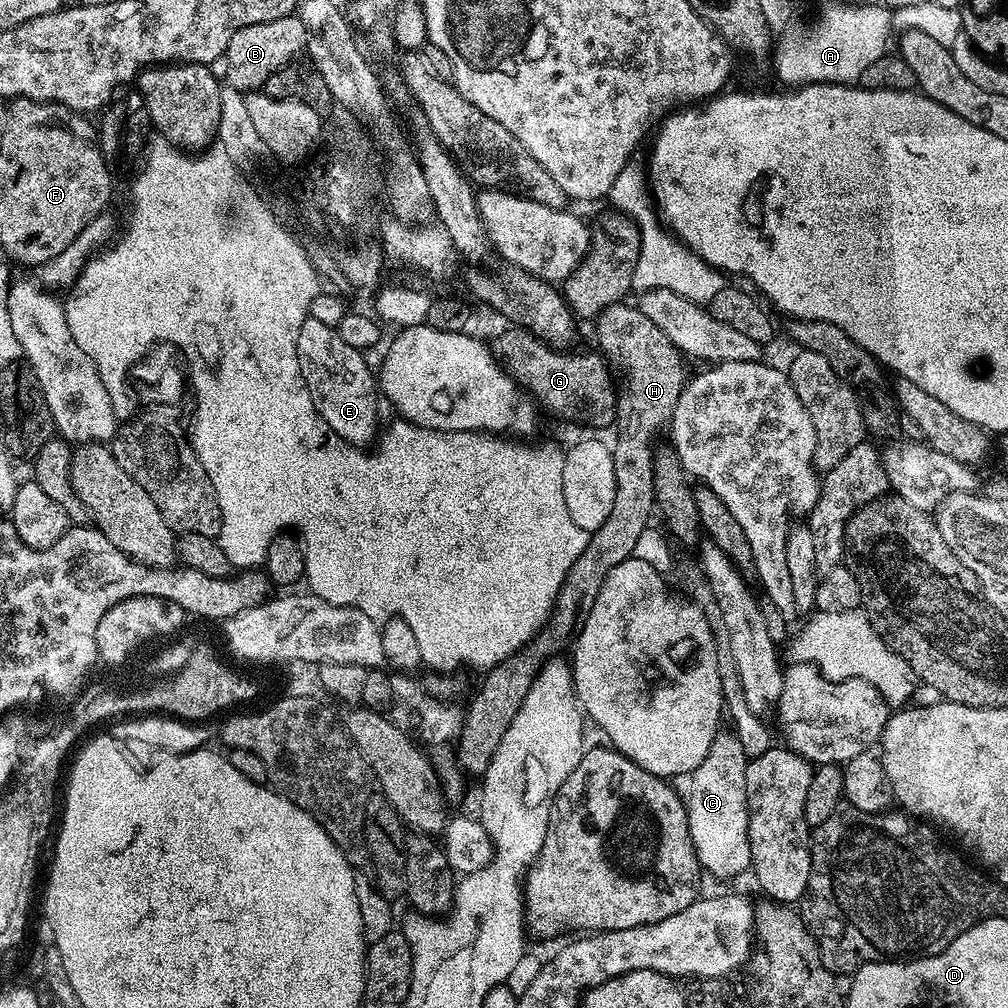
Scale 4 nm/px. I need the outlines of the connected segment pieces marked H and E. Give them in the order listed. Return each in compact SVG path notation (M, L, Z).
M621 302L606 306L605 309L602 309L602 311L594 317L594 324L596 324L596 340L600 343L600 345L598 345L599 349L609 361L615 362L615 360L617 360L617 362L624 367L625 374L628 375L628 377L624 380L624 384L622 380L622 387L619 389L616 398L616 409L614 412L614 421L616 420L617 426L620 427L620 429L616 432L616 444L613 443L611 445L614 462L614 478L617 479L614 506L611 507L610 514L606 517L606 522L603 522L602 526L590 533L588 541L586 542L586 550L582 550L582 554L578 554L578 558L574 558L574 566L570 566L570 570L566 574L566 578L558 590L556 605L552 608L552 613L548 615L548 621L546 621L543 628L541 628L540 631L532 637L532 641L530 641L530 643L524 645L521 651L514 653L510 658L506 658L501 664L496 664L492 668L487 669L490 673L490 684L492 684L492 704L494 704L494 706L492 706L492 710L496 710L496 696L500 696L500 694L496 694L496 692L494 692L494 690L496 690L496 684L494 684L496 676L498 676L500 680L504 680L504 678L512 678L512 688L514 688L514 684L516 684L516 688L520 688L520 694L522 694L522 688L525 688L528 692L530 690L530 686L536 681L536 676L540 672L540 669L544 667L546 661L549 658L555 657L557 654L563 653L560 651L562 651L564 647L565 651L565 649L573 643L576 633L580 631L580 627L586 622L586 618L590 614L590 609L594 606L594 602L598 598L598 590L602 590L602 582L606 582L606 574L610 574L610 570L614 570L614 566L618 566L618 562L626 562L631 556L633 556L636 547L638 546L638 538L641 537L642 530L646 530L650 527L651 520L648 519L651 518L652 512L654 516L654 505L656 503L656 495L654 494L654 458L656 457L656 448L654 445L657 443L657 441L655 442L656 435L658 435L663 428L665 431L665 429L667 429L672 423L672 411L674 410L674 406L678 406L678 398L682 394L682 390L684 389L684 385L686 383L686 375L684 376L684 363L686 363L686 357L684 353L679 352L679 350L672 345L670 338L666 338L666 334L662 334L662 330L658 330L658 326L654 326L654 322L650 322L650 318L644 313L643 310L641 310L641 308L639 308L639 306L635 303L628 303L629 302Z
M309 318L302 322L302 330L298 330L298 366L302 366L302 378L306 378L306 386L310 386L310 398L314 398L318 414L322 414L334 434L357 446L371 445L378 436L378 380L373 369L372 372L368 369L364 356L367 355L361 349L350 346L335 328L326 326L326 322Z

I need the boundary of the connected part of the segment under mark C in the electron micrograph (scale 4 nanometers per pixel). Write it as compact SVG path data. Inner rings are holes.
M732 730L717 732L714 742L710 742L710 750L706 750L706 758L690 773L692 785L686 792L686 807L688 809L688 833L692 845L696 848L696 856L700 860L700 867L718 879L727 876L740 876L749 871L752 863L750 854L750 838L748 837L748 799L746 798L746 766L749 758L743 752L742 744Z

